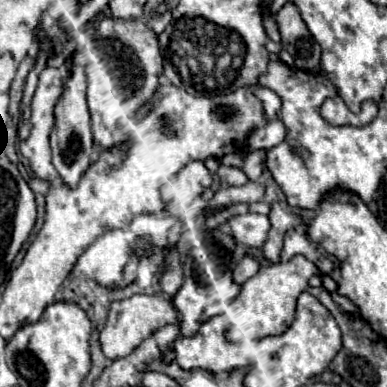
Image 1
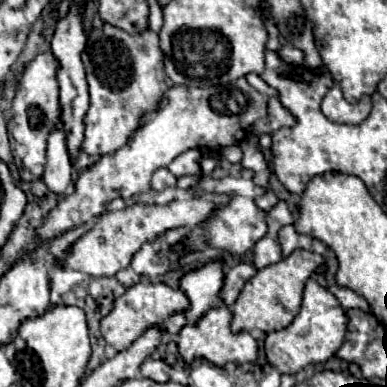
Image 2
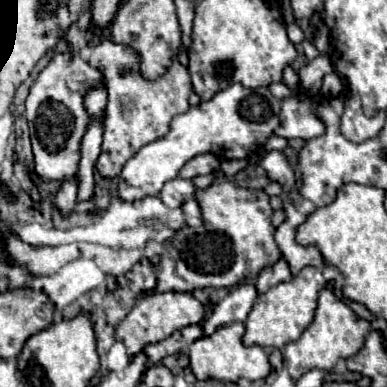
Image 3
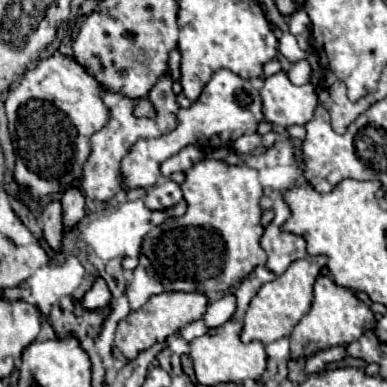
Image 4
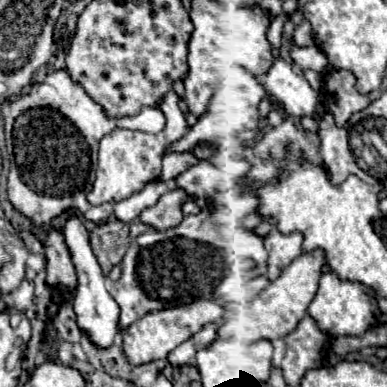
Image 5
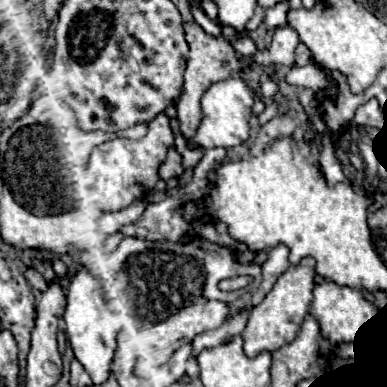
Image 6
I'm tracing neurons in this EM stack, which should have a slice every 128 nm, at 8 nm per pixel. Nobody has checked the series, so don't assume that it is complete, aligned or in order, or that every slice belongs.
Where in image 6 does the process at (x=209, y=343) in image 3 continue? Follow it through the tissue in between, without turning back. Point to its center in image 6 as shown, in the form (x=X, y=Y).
(x=228, y=376)

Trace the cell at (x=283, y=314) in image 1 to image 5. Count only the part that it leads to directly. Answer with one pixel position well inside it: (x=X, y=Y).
(x=283, y=303)

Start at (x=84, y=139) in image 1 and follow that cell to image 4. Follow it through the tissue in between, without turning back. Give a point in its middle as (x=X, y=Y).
(x=53, y=215)

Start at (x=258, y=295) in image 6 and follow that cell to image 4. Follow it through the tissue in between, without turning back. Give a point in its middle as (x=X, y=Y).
(x=283, y=248)

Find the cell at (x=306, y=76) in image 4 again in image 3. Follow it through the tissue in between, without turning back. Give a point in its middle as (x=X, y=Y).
(x=311, y=76)

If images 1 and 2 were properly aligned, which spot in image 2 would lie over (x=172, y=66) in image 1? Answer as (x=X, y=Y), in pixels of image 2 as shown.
(x=168, y=58)

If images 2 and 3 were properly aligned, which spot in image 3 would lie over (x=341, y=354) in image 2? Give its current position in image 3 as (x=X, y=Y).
(x=346, y=367)

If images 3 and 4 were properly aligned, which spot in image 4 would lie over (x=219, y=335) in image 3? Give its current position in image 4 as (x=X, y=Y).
(x=212, y=328)

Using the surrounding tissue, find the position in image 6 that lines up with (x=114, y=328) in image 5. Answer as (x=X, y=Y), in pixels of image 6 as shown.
(x=110, y=340)

